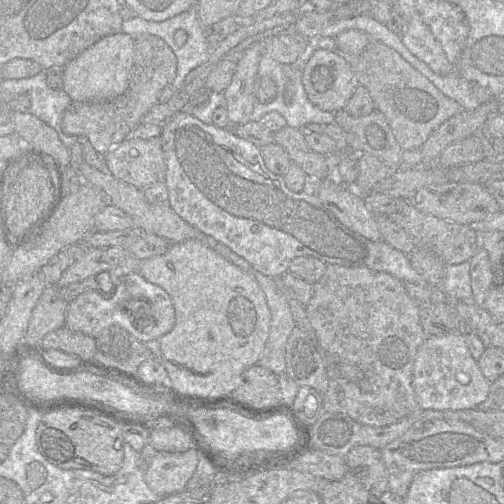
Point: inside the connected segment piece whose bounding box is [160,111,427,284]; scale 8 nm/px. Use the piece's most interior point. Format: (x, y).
(217, 182)

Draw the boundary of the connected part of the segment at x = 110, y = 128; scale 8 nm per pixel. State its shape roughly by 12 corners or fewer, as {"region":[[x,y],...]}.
{"region":[[135,37],[127,90],[71,101],[63,132],[100,154],[130,137],[176,77],[176,55]]}

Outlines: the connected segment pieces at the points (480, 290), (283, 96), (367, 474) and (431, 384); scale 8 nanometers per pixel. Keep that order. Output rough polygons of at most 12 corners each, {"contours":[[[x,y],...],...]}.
{"contours":[[[479,247],[470,259],[472,302],[483,307],[492,287],[488,252]],[[264,54],[256,74],[272,79],[273,100],[256,99],[250,121],[278,112],[287,126],[336,124],[309,100],[300,66]],[[360,445],[344,457],[373,498],[388,490],[380,449]],[[463,334],[428,336],[413,364],[421,409],[477,408],[491,382]]]}

